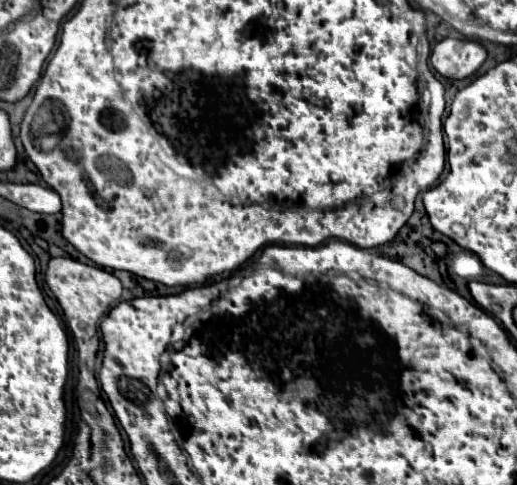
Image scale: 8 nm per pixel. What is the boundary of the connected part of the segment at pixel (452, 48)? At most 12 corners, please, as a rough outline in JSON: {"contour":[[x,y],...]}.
{"contour":[[445,37],[429,61],[443,77],[465,79],[487,51],[471,39]]}

